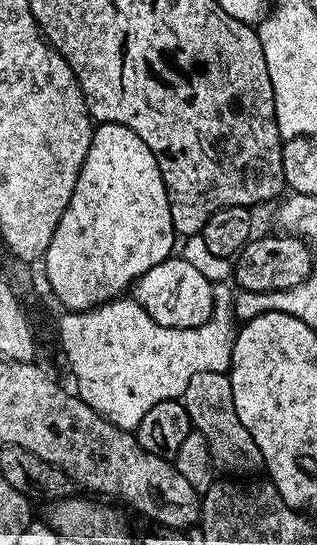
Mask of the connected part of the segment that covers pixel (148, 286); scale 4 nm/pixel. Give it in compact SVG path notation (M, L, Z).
M174 255L144 273L132 286L131 297L143 307L143 311L147 311L147 315L151 315L151 319L155 319L155 323L172 329L190 329L211 319L215 300L213 289L214 282L205 278L203 271L191 267L184 257Z

